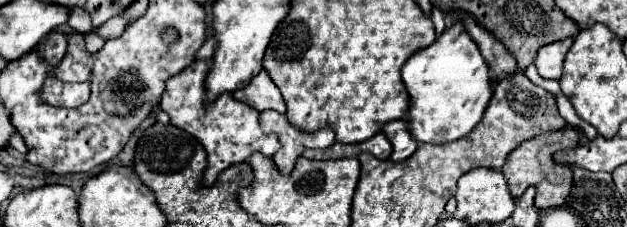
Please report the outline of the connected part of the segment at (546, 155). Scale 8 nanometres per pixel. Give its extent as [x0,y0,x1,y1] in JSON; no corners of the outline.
[502,127,580,209]

